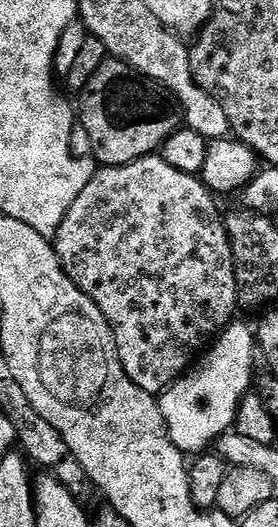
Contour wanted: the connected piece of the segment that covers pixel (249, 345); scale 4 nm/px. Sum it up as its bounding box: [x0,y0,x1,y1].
[160,322,259,453]

